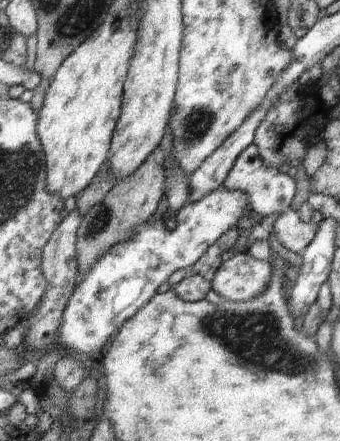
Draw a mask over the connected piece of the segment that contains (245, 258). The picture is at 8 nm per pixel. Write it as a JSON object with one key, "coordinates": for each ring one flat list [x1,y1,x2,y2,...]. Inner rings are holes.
{"coordinates":[[247,250,225,257,214,279,211,290,223,300,245,302,264,294,270,285,272,269,268,260,257,260]]}

